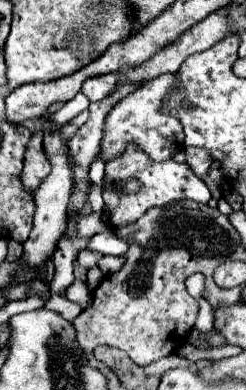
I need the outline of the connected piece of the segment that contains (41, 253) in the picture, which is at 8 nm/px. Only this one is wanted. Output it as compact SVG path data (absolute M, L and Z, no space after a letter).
M46 115L40 117L42 131L44 131L44 155L48 157L48 163L52 165L50 175L40 183L40 187L34 191L34 203L36 203L36 215L34 215L34 229L30 233L30 239L24 243L22 253L22 265L28 269L42 269L44 261L52 257L58 239L66 233L68 227L68 201L72 191L72 163L68 157L68 147L64 143L62 131L54 121L50 121Z

